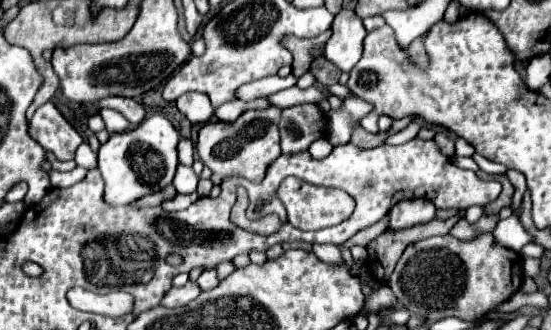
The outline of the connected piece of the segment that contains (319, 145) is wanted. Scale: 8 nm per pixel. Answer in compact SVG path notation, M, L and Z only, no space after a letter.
M322 137L322 139L316 139L312 145L310 145L310 149L308 149L314 157L326 157L330 151L332 151L332 145L330 145L330 141L326 139L326 137Z

